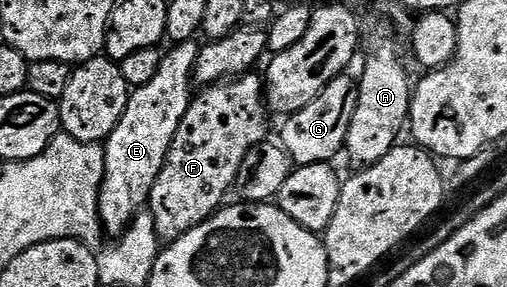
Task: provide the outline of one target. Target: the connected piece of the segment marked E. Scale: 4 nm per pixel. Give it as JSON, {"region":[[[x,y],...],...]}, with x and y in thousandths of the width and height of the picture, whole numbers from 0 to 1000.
{"region":[[[347,150],[321,195],[318,226],[310,226],[310,254],[286,296],[264,307],[252,328],[247,394],[239,394],[239,422],[231,422],[231,449],[201,502],[207,582],[203,638],[195,648],[195,774],[213,822],[233,826],[256,791],[260,767],[292,718],[298,662],[325,575],[325,547],[333,533],[333,505],[341,491],[341,463],[349,463],[349,436],[357,436],[357,408],[365,408],[365,380],[373,380],[381,341],[381,251],[394,153]]]}

